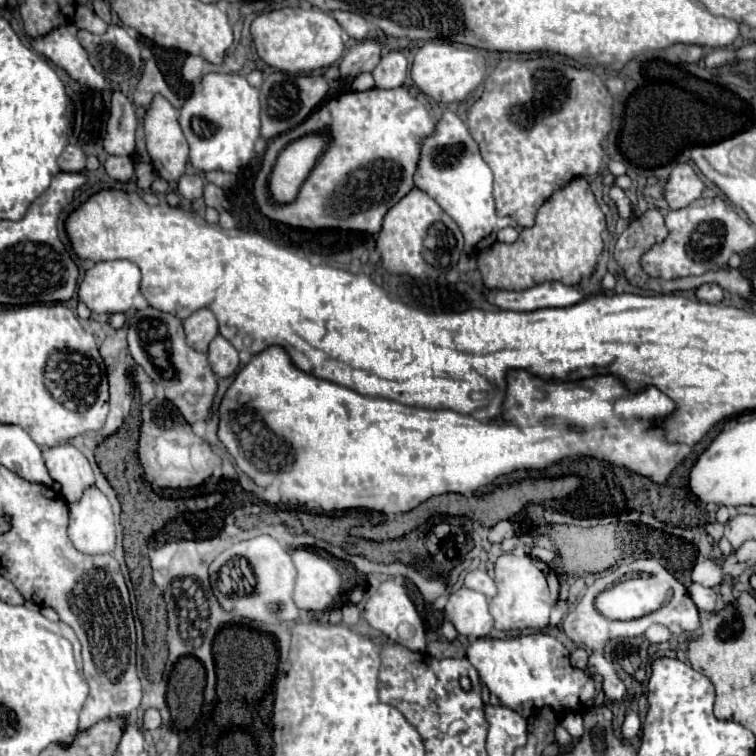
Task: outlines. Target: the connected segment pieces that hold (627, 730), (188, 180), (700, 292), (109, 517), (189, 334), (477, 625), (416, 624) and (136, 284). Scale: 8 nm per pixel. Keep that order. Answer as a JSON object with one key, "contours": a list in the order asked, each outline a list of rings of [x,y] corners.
{"contours":[[[[630,712],[626,715],[622,725],[622,735],[625,739],[630,740],[636,737],[642,728],[642,721],[637,712]]],[[[182,175],[178,179],[178,191],[188,201],[200,199],[202,197],[202,191],[204,191],[204,181],[198,175]]],[[[708,283],[708,285],[702,285],[696,289],[696,297],[706,301],[706,303],[720,303],[724,297],[724,291],[716,283]]],[[[88,487],[78,501],[68,503],[68,509],[68,537],[78,551],[90,555],[114,551],[114,513],[110,501],[100,489]]],[[[198,309],[184,319],[186,341],[196,351],[206,351],[210,341],[218,335],[218,321],[210,309]]],[[[466,587],[450,593],[444,611],[456,631],[468,639],[486,637],[494,627],[492,615],[488,611],[488,599],[482,593]]],[[[392,579],[384,581],[376,589],[376,593],[370,595],[370,599],[366,601],[366,607],[364,607],[364,619],[368,621],[368,625],[372,625],[376,631],[386,635],[394,643],[400,643],[410,651],[426,652],[426,633],[424,633],[424,625],[420,621],[420,615],[418,615],[414,603],[410,601],[406,589],[398,583],[394,583]]],[[[100,261],[84,273],[78,287],[78,301],[86,303],[92,313],[122,313],[132,307],[134,297],[140,291],[140,269],[132,261]]]]}

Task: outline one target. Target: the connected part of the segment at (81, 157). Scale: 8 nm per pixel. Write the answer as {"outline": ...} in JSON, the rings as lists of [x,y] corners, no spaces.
{"outline":[[[68,145],[62,151],[58,165],[62,171],[82,171],[86,165],[86,155],[82,153],[82,149],[78,145]]]}

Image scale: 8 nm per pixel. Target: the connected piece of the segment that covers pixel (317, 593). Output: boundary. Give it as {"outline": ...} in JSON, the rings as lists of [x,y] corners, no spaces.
{"outline":[[[300,547],[292,553],[298,571],[294,603],[304,611],[326,611],[340,593],[340,573],[324,557]]]}

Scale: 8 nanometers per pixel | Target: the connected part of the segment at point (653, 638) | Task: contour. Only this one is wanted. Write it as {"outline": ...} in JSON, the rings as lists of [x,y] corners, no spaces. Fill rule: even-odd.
{"outline":[[[652,625],[652,627],[648,627],[648,629],[644,631],[644,637],[646,637],[650,643],[664,643],[664,641],[670,639],[670,633],[668,633],[668,629],[662,627],[662,625]]]}

